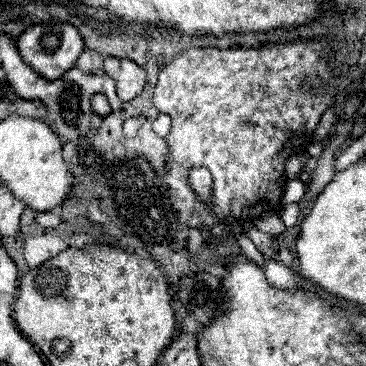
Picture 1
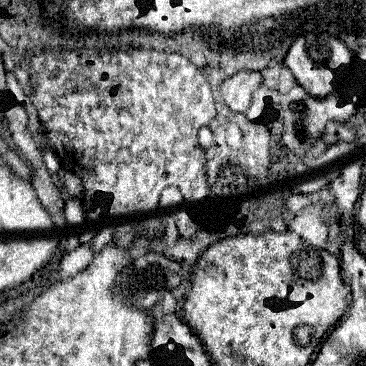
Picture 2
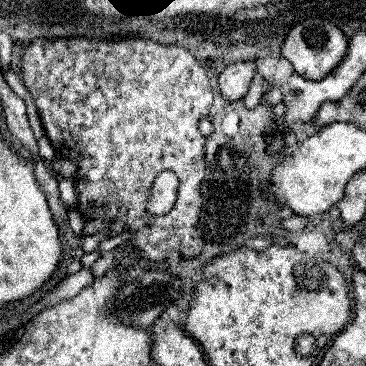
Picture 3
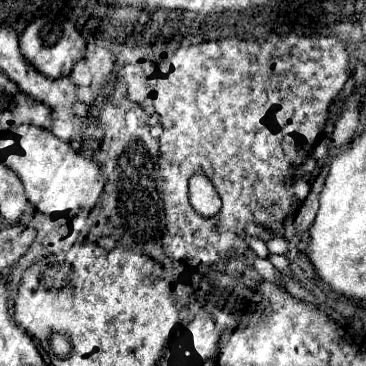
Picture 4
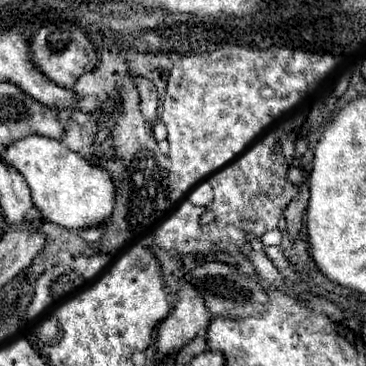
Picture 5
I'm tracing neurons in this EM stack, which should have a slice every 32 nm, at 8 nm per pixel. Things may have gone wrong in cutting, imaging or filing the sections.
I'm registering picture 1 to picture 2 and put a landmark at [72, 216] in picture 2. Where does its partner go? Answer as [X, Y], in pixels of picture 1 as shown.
[298, 194]

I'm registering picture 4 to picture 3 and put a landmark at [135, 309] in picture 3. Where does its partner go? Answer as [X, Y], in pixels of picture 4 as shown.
[230, 309]

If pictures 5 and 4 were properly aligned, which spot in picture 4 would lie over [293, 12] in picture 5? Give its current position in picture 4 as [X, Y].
[283, 0]

